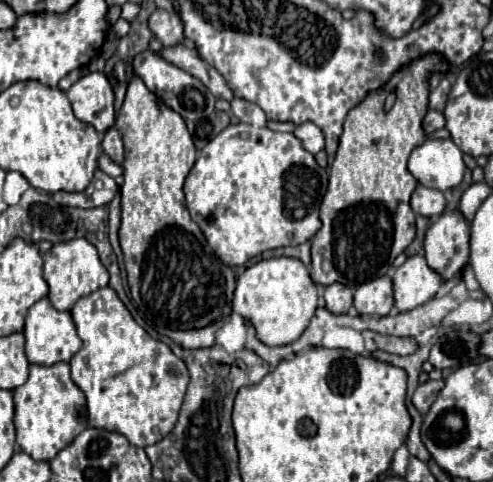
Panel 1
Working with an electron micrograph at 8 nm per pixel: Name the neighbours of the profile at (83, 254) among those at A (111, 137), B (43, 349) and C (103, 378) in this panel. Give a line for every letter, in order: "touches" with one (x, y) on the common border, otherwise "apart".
A: apart
B: touches (54, 306)
C: touches (87, 294)

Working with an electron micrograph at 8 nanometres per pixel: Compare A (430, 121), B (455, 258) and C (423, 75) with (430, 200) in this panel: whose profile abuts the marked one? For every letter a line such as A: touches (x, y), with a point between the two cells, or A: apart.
A: apart
B: touches (438, 216)
C: touches (409, 202)

